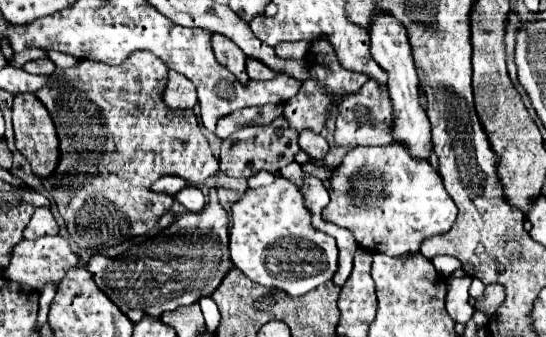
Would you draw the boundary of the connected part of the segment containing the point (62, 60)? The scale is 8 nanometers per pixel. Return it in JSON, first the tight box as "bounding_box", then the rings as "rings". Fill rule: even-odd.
{"bounding_box":[46,50,79,68],"rings":[[[46,50],[46,53],[47,57],[60,68],[73,67],[79,61],[78,58],[54,50]]]}

